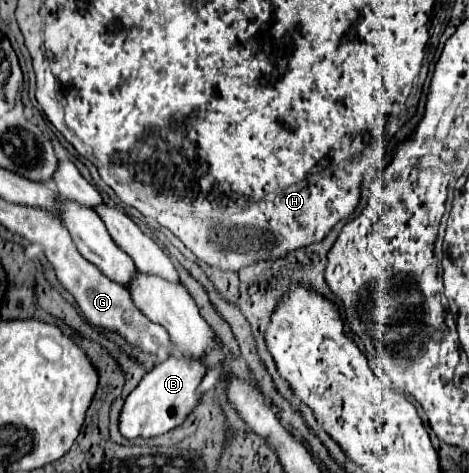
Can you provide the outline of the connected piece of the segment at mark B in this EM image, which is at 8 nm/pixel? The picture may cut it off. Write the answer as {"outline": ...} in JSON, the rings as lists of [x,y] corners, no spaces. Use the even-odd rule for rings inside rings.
{"outline":[[[169,356],[165,362],[149,370],[143,380],[137,384],[137,388],[127,396],[121,416],[119,416],[119,432],[127,440],[135,438],[151,438],[165,434],[179,426],[187,414],[197,406],[199,394],[197,386],[205,374],[205,366],[197,360],[183,358],[183,356]]]}

